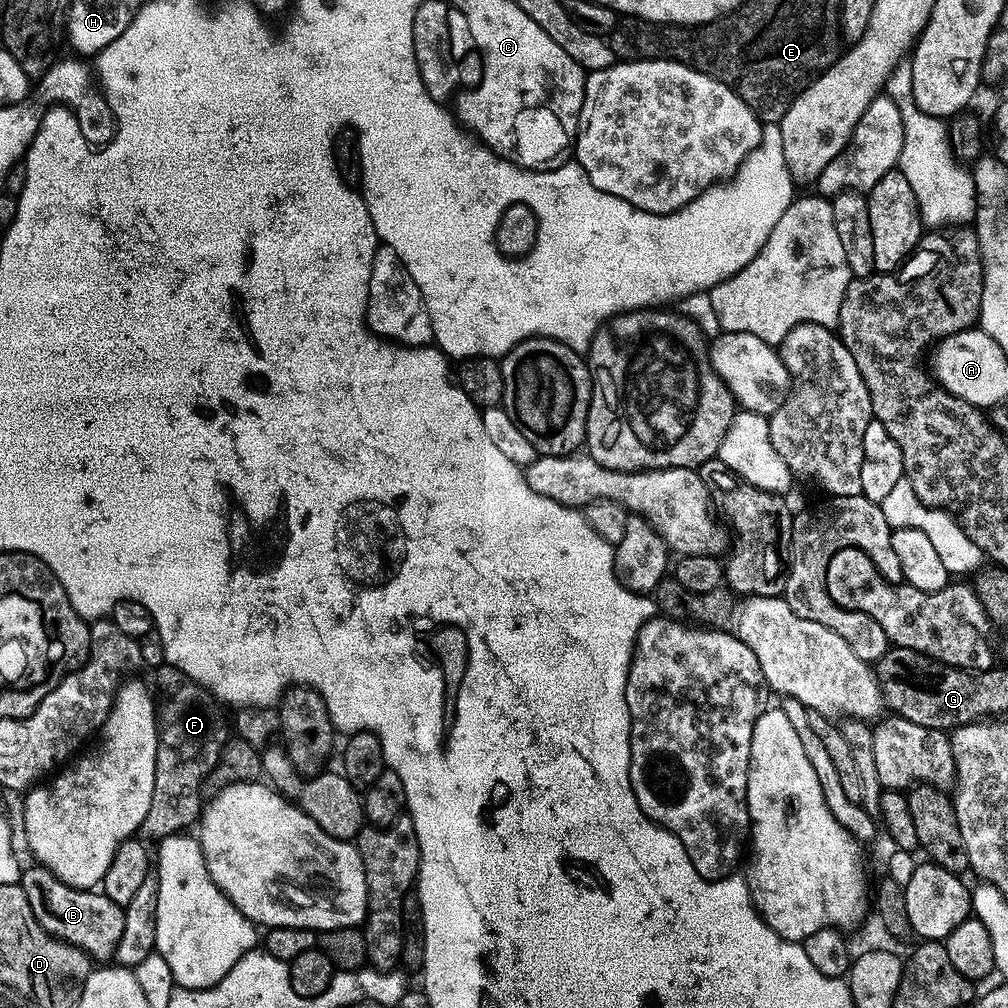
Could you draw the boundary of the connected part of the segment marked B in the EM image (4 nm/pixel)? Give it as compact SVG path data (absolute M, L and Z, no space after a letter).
M39 866L25 867L20 873L19 886L30 898L34 918L57 940L83 950L96 962L108 962L115 957L116 947L122 938L124 908L110 902L103 891L72 888L50 870Z

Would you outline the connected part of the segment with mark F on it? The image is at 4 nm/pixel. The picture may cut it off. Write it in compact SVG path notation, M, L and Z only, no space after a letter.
M169 664L155 669L154 676L158 738L154 798L150 798L150 810L146 810L139 835L145 841L159 842L191 829L188 827L199 821L202 815L200 787L205 787L208 770L216 765L220 751L230 739L230 728L224 725L224 716L220 713L222 708L216 697L211 696L198 682Z

